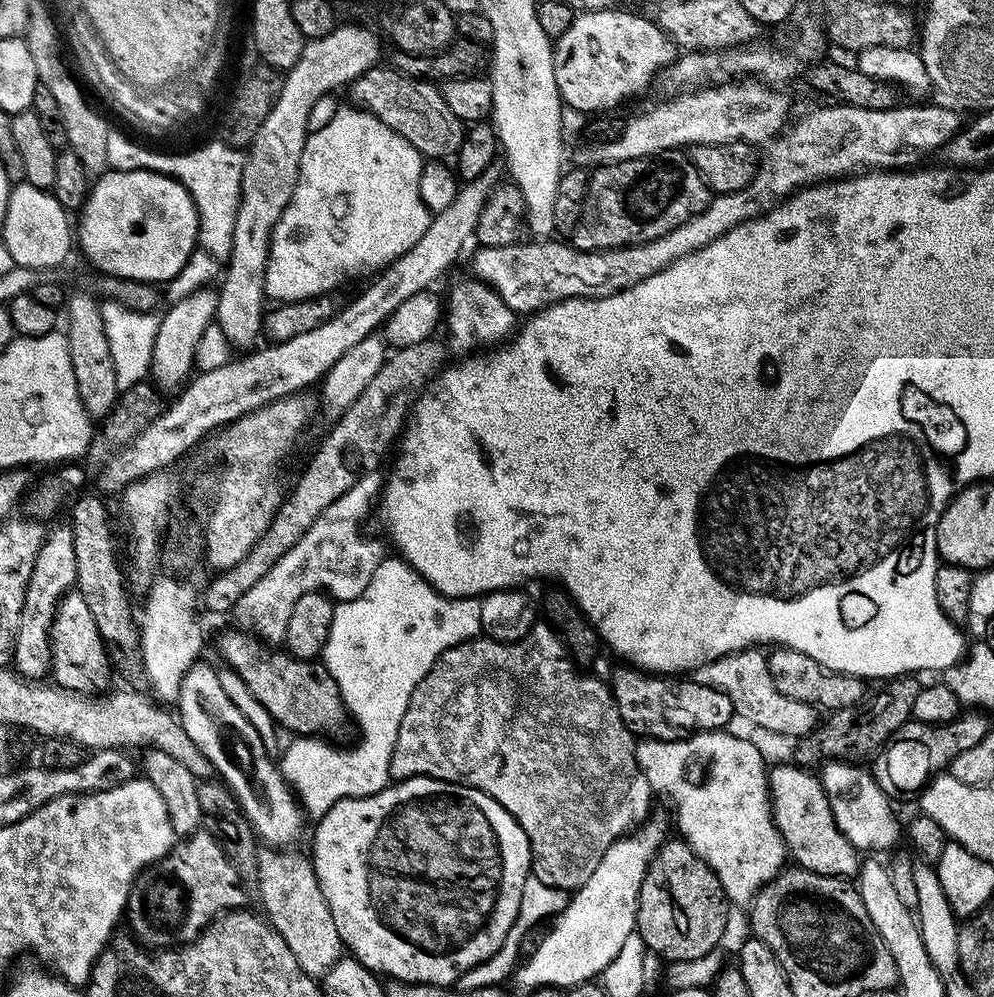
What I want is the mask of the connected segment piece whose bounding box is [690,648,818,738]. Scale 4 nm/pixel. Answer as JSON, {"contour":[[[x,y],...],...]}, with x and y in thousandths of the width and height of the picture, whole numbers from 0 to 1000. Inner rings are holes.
{"contour":[[[747,650],[745,654],[735,654],[721,662],[715,662],[696,671],[694,680],[702,684],[702,688],[714,688],[714,692],[726,692],[730,700],[738,708],[743,721],[754,722],[781,738],[812,738],[823,725],[822,711],[811,704],[803,704],[799,700],[791,700],[783,688],[779,688],[779,680],[775,680],[773,661],[768,653],[761,650]]]}

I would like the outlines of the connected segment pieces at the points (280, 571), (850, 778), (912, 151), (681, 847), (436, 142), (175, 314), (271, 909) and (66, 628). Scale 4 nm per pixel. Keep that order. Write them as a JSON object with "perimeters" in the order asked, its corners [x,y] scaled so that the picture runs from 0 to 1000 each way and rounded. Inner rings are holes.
{"perimeters":[[[[381,472],[370,473],[360,484],[352,487],[352,491],[348,491],[348,495],[344,495],[344,499],[340,499],[340,504],[332,504],[332,508],[328,508],[328,512],[324,512],[320,524],[316,524],[316,528],[312,528],[312,532],[308,532],[308,536],[304,536],[304,540],[298,545],[296,552],[288,552],[288,556],[284,556],[284,560],[280,560],[280,564],[276,564],[276,568],[272,568],[271,574],[252,592],[247,592],[247,596],[243,596],[243,600],[239,600],[239,604],[233,609],[231,615],[232,621],[237,621],[236,629],[238,631],[248,632],[254,637],[262,639],[263,643],[278,648],[285,643],[288,636],[288,624],[292,624],[292,612],[296,612],[296,604],[300,604],[300,600],[304,600],[304,596],[329,594],[335,603],[341,604],[360,600],[360,596],[364,596],[364,592],[368,592],[368,588],[372,588],[372,580],[376,580],[376,572],[380,572],[380,568],[388,560],[388,554],[380,543],[373,542],[372,539],[362,535],[362,525],[369,520],[373,510],[375,513],[380,498],[383,496],[384,477],[382,476]]],[[[857,764],[830,765],[827,785],[843,832],[855,841],[860,851],[897,851],[904,839],[906,842],[907,826],[901,823],[901,818],[897,815],[898,803],[881,787],[881,781],[872,769]]],[[[837,102],[834,108],[821,108],[814,116],[809,116],[801,125],[798,123],[788,134],[781,137],[772,145],[771,151],[768,153],[765,170],[759,179],[759,183],[755,183],[755,187],[751,187],[741,193],[729,193],[727,195],[717,196],[715,205],[712,206],[710,211],[706,211],[706,215],[702,215],[698,219],[694,219],[694,223],[686,223],[686,227],[682,227],[682,231],[674,231],[674,235],[666,235],[666,239],[658,239],[649,245],[635,245],[629,249],[610,249],[606,253],[587,253],[580,249],[575,248],[574,244],[567,243],[562,245],[559,239],[547,239],[542,243],[535,243],[539,245],[527,245],[528,243],[520,243],[518,245],[510,245],[509,247],[501,247],[500,249],[484,248],[483,254],[475,261],[475,269],[480,278],[486,281],[487,284],[492,285],[494,289],[501,294],[509,303],[509,307],[515,309],[516,313],[520,315],[534,315],[543,312],[544,309],[551,308],[552,305],[559,305],[562,301],[576,301],[582,297],[595,299],[598,297],[613,297],[619,293],[625,293],[631,289],[637,289],[642,283],[646,283],[650,279],[654,279],[658,275],[662,275],[666,271],[670,271],[670,267],[674,267],[682,259],[686,259],[690,255],[694,255],[698,251],[702,251],[721,241],[723,237],[729,237],[734,231],[738,231],[738,227],[742,227],[752,221],[758,221],[761,217],[768,217],[769,214],[774,213],[776,209],[780,209],[786,201],[792,201],[799,193],[804,193],[807,189],[815,189],[819,185],[828,185],[835,181],[843,181],[858,175],[864,175],[870,171],[913,171],[919,166],[925,165],[933,158],[937,152],[945,153],[949,149],[952,142],[956,142],[956,138],[960,138],[960,134],[966,131],[968,127],[968,119],[966,120],[967,113],[961,107],[951,106],[946,104],[913,104],[902,106],[900,108],[892,108],[891,110],[875,110],[867,106],[859,106],[858,104],[851,104],[848,102]]],[[[670,842],[658,857],[642,897],[639,934],[643,935],[651,954],[668,965],[697,963],[721,954],[732,931],[734,912],[732,899],[718,873],[702,861],[691,843],[679,842]]],[[[379,66],[370,72],[365,72],[359,80],[355,80],[352,91],[358,99],[355,101],[361,107],[374,112],[381,120],[388,122],[392,130],[404,134],[404,138],[408,138],[408,142],[412,142],[428,158],[455,158],[465,146],[469,131],[468,121],[463,120],[461,114],[454,112],[453,106],[449,106],[446,91],[434,80],[418,80],[415,76],[404,74],[393,66]]],[[[202,288],[182,301],[174,300],[165,317],[160,318],[161,326],[153,348],[151,381],[158,390],[180,390],[187,379],[195,373],[195,335],[207,331],[215,323],[218,294],[212,288]]],[[[298,853],[270,854],[274,855],[261,856],[260,892],[265,914],[278,935],[288,941],[288,949],[292,949],[296,961],[300,961],[300,969],[304,969],[310,979],[324,981],[343,963],[344,948],[340,929],[336,929],[336,917],[332,917],[332,909],[328,909],[313,862],[294,855]]],[[[79,592],[68,594],[56,609],[56,619],[52,625],[50,678],[59,689],[65,690],[67,694],[81,696],[104,695],[110,689],[108,688],[109,681],[115,678],[110,651],[101,638],[99,624],[95,624],[95,616],[91,616],[91,608],[87,608],[87,600],[82,600]]]]}

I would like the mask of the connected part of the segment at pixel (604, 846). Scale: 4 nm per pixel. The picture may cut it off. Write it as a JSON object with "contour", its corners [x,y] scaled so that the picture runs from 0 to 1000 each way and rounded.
{"contour":[[[541,624],[521,644],[501,644],[490,640],[470,642],[461,648],[451,650],[433,668],[429,680],[421,684],[416,696],[412,696],[412,704],[408,708],[408,716],[404,716],[404,728],[400,732],[400,744],[396,744],[396,752],[392,756],[391,779],[395,783],[411,782],[418,778],[432,778],[438,782],[448,782],[454,786],[467,786],[471,790],[479,790],[485,796],[497,800],[525,828],[535,854],[534,874],[549,889],[563,891],[574,896],[582,892],[602,870],[606,859],[619,843],[632,839],[641,828],[652,822],[657,813],[658,795],[652,782],[640,763],[640,747],[636,734],[626,724],[626,716],[622,716],[622,708],[616,699],[615,689],[604,682],[589,676],[575,663],[571,653],[567,651],[567,643],[558,630],[550,624]]]}

